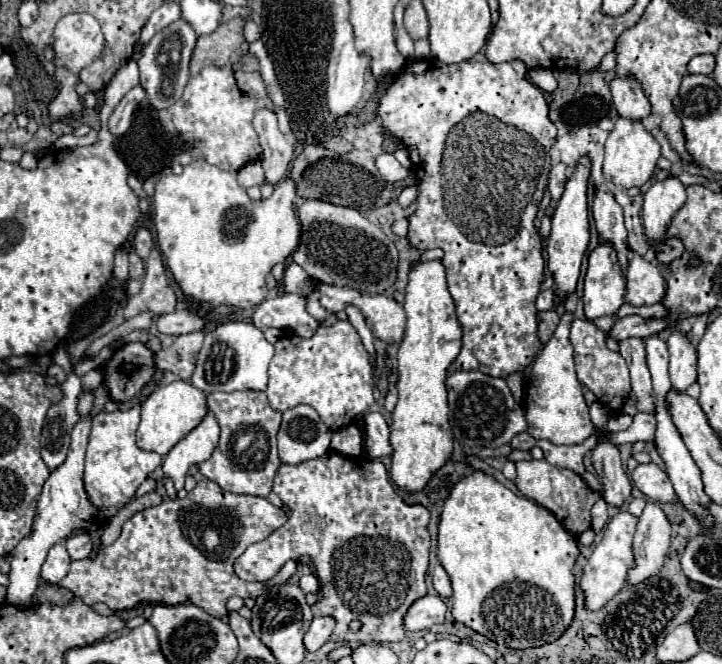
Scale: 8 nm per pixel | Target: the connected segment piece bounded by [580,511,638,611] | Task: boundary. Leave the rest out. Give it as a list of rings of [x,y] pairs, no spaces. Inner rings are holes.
[[[618,511],[606,525],[602,541],[594,547],[582,575],[582,589],[586,593],[586,607],[596,611],[602,609],[624,585],[628,579],[628,569],[632,569],[634,563],[634,551],[632,551],[632,537],[636,531],[638,517],[634,517],[628,511]]]

